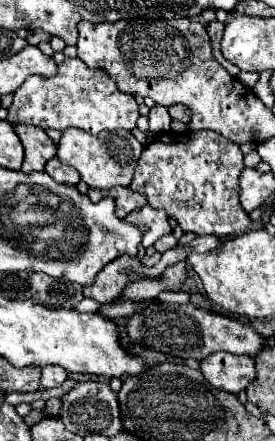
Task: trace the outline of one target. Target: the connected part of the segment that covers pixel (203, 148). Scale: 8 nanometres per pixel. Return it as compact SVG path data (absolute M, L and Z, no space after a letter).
M168 131L154 137L142 151L130 187L148 197L148 205L166 211L184 233L238 235L252 227L252 219L238 203L238 175L244 171L236 143L214 131Z

